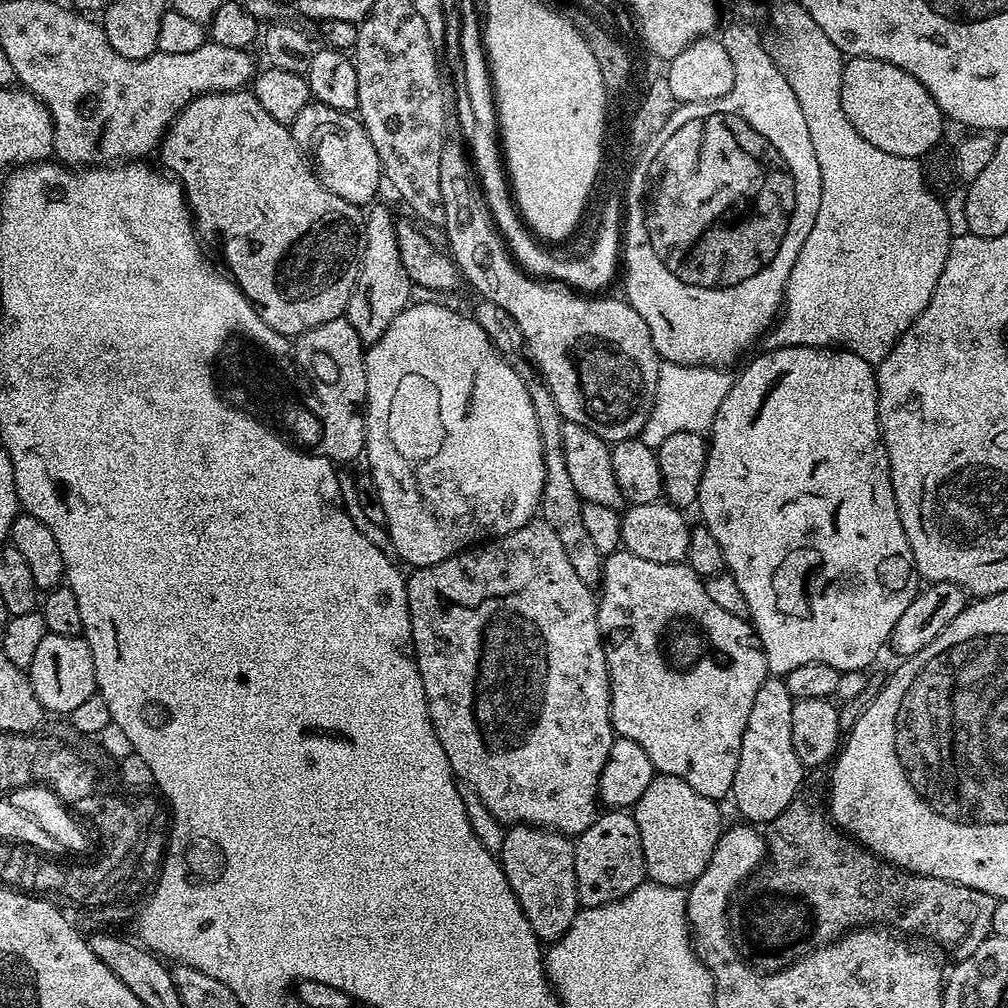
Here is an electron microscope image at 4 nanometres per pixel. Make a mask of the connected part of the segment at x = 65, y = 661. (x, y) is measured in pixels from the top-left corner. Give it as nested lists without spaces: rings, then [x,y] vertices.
[[[48,632],[34,653],[34,662],[27,668],[28,681],[32,683],[38,702],[45,713],[64,712],[70,714],[86,702],[86,698],[97,695],[96,654],[90,650],[83,635],[63,636]]]

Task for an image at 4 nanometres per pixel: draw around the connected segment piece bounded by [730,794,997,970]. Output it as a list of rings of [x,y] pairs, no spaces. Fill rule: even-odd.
[[[797,796],[794,802],[790,802],[790,806],[786,806],[786,810],[782,810],[782,814],[778,814],[778,818],[767,825],[768,861],[752,873],[743,885],[738,899],[731,905],[730,931],[745,957],[753,961],[764,960],[765,969],[779,970],[786,964],[786,960],[780,956],[795,948],[797,953],[804,954],[831,944],[844,933],[858,928],[891,926],[897,933],[912,938],[925,936],[926,939],[933,940],[928,942],[940,944],[939,951],[949,952],[951,959],[957,961],[970,958],[970,954],[974,954],[974,950],[982,946],[986,937],[992,935],[996,897],[970,886],[962,886],[958,882],[946,882],[933,876],[916,876],[887,864],[856,843],[851,836],[841,832],[832,823],[829,813],[825,809],[823,812],[814,801],[807,800],[806,796]]]

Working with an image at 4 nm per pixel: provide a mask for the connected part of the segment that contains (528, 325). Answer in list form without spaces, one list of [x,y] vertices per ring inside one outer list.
[[[449,118],[446,122],[446,130],[444,131],[447,140],[442,150],[440,184],[442,185],[442,210],[446,210],[446,218],[442,225],[442,231],[444,231],[445,238],[448,239],[448,244],[446,243],[447,251],[450,253],[452,259],[456,261],[456,267],[460,269],[461,277],[463,277],[465,281],[469,280],[469,282],[484,295],[481,297],[483,297],[487,303],[498,306],[502,310],[506,310],[506,314],[510,314],[510,318],[514,318],[514,322],[518,322],[520,333],[524,336],[524,348],[526,349],[527,355],[530,357],[540,379],[544,381],[545,386],[550,390],[550,394],[554,398],[554,402],[565,420],[574,422],[578,426],[586,426],[586,430],[598,434],[598,438],[609,442],[631,440],[639,437],[640,432],[646,426],[646,418],[654,406],[656,387],[658,386],[658,370],[662,363],[659,354],[654,350],[654,342],[650,338],[650,330],[646,326],[646,322],[642,322],[642,314],[638,314],[638,310],[631,308],[627,299],[619,298],[620,300],[607,300],[607,295],[604,294],[596,294],[593,296],[581,294],[578,291],[569,290],[564,286],[557,286],[555,283],[545,282],[540,278],[533,278],[524,271],[521,271],[509,255],[508,248],[504,244],[504,239],[500,236],[500,232],[496,228],[495,220],[491,216],[490,210],[487,208],[486,198],[483,196],[483,190],[477,180],[476,173],[473,171],[469,153],[462,143],[461,137],[457,135],[459,132],[460,124],[458,121],[454,118]]]

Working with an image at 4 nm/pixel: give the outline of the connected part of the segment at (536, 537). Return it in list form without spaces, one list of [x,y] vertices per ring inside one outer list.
[[[533,518],[526,526],[522,526],[518,530],[514,530],[505,536],[497,536],[487,542],[481,543],[479,546],[473,546],[457,556],[446,558],[442,562],[438,562],[434,566],[426,566],[425,568],[415,569],[411,573],[413,576],[406,580],[408,589],[408,627],[410,629],[410,648],[414,653],[416,662],[416,671],[422,678],[422,686],[424,687],[424,703],[426,705],[426,714],[432,723],[432,732],[438,734],[438,742],[440,748],[446,750],[446,758],[450,771],[456,775],[457,781],[469,784],[478,794],[478,798],[482,798],[482,802],[486,806],[486,810],[490,810],[490,814],[494,814],[494,818],[499,820],[505,826],[513,824],[530,824],[534,828],[551,828],[553,832],[563,832],[569,838],[575,838],[580,833],[586,831],[592,825],[598,815],[598,801],[600,800],[600,775],[606,766],[606,758],[610,754],[610,746],[614,739],[612,731],[612,719],[610,718],[610,702],[612,695],[610,694],[610,680],[608,678],[608,667],[606,666],[606,654],[604,653],[604,639],[600,636],[598,630],[598,614],[596,606],[598,596],[593,589],[586,586],[586,582],[582,582],[582,578],[578,578],[574,566],[570,566],[570,561],[566,559],[566,550],[562,550],[562,542],[558,542],[558,534],[554,534],[554,530],[550,530],[550,526],[545,520]]]

